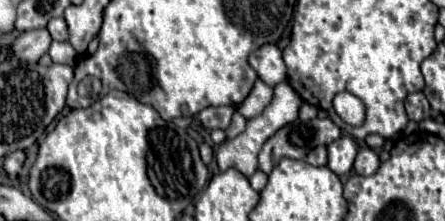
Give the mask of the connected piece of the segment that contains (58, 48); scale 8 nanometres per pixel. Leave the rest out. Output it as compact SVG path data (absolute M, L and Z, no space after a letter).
M55 41L51 45L49 55L55 63L65 63L65 65L71 65L71 67L77 63L77 57L79 57L69 43L59 43L59 41Z

